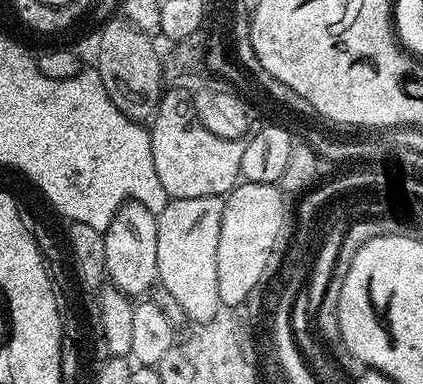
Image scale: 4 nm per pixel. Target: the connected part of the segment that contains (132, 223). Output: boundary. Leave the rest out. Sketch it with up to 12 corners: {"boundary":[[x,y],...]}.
{"boundary":[[127,200],[102,231],[106,275],[141,295],[158,279],[157,216]]}

